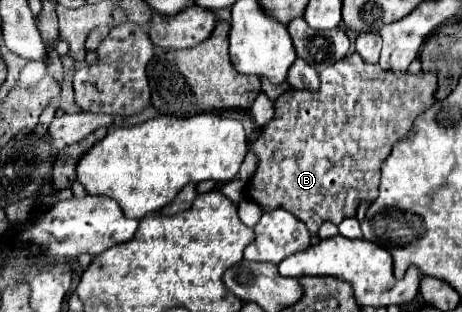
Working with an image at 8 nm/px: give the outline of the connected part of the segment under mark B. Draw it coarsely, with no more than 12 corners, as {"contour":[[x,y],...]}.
{"contour":[[357,53],[251,143],[247,197],[311,233],[375,201],[435,73]]}

